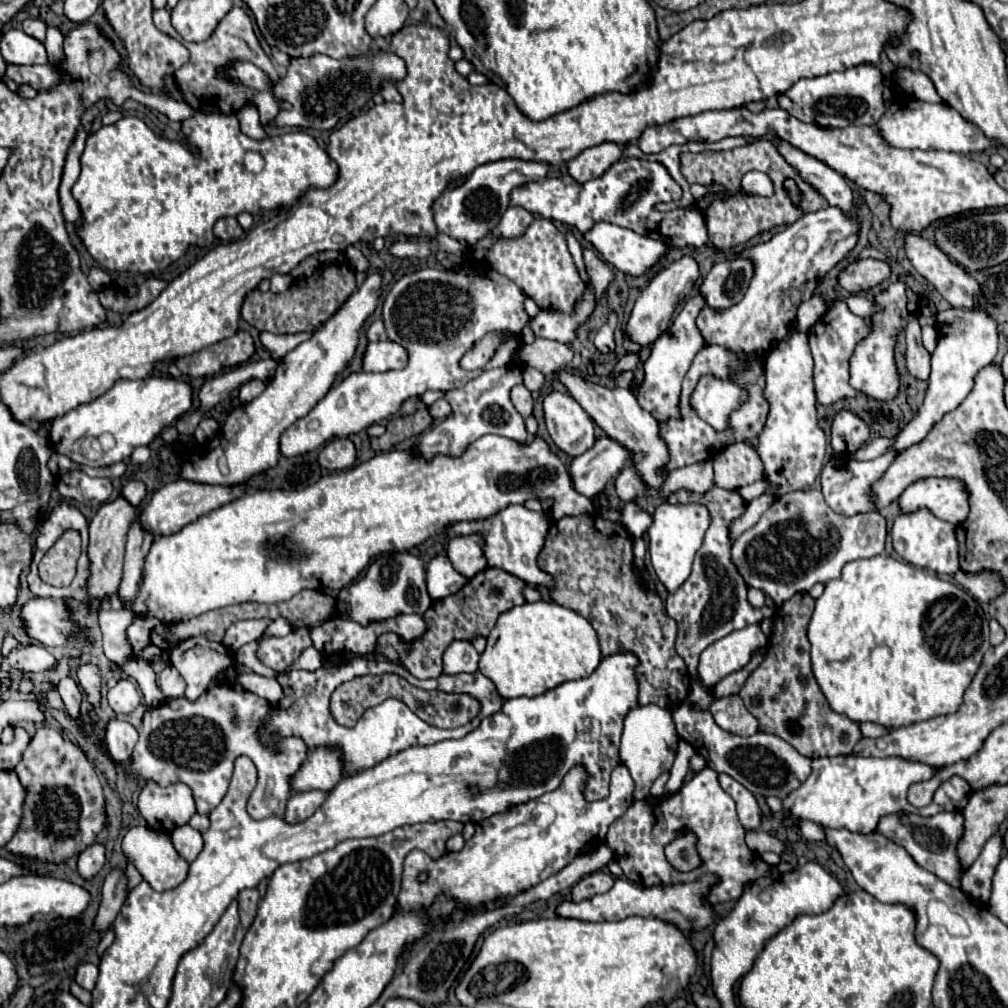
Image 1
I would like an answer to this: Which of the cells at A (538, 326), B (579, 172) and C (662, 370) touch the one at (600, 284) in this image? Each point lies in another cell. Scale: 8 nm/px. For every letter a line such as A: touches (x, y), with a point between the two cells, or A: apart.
A: touches (594, 292)
B: apart
C: apart

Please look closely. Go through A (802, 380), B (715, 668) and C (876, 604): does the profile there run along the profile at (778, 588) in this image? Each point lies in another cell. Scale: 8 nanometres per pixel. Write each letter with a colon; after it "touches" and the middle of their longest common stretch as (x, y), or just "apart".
A: touches (795, 489)
B: apart
C: touches (851, 561)

